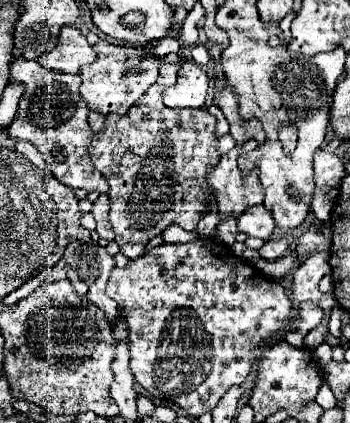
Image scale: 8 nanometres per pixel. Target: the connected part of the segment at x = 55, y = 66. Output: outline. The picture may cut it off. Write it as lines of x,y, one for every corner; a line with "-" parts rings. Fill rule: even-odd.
64,26
60,32
60,42
50,52
40,56
40,62
50,72
78,74
82,64
96,60
96,54
84,34
74,26

